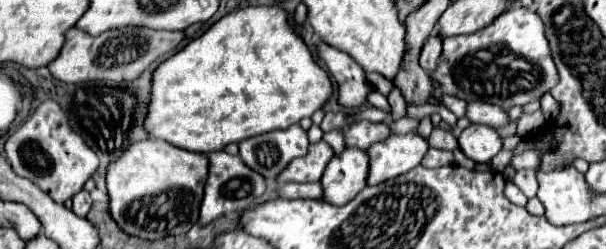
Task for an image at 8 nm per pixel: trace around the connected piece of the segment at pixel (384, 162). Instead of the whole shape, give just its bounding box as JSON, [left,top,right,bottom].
[367,133,427,185]

